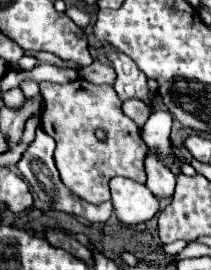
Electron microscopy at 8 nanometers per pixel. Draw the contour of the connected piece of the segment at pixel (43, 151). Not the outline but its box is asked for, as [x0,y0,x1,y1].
[16,128,112,222]

